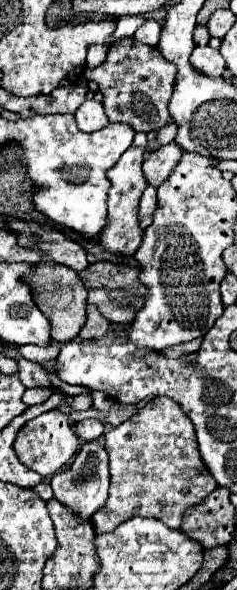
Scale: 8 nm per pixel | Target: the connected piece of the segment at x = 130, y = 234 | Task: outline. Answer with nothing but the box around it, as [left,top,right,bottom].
[98,146,146,256]

